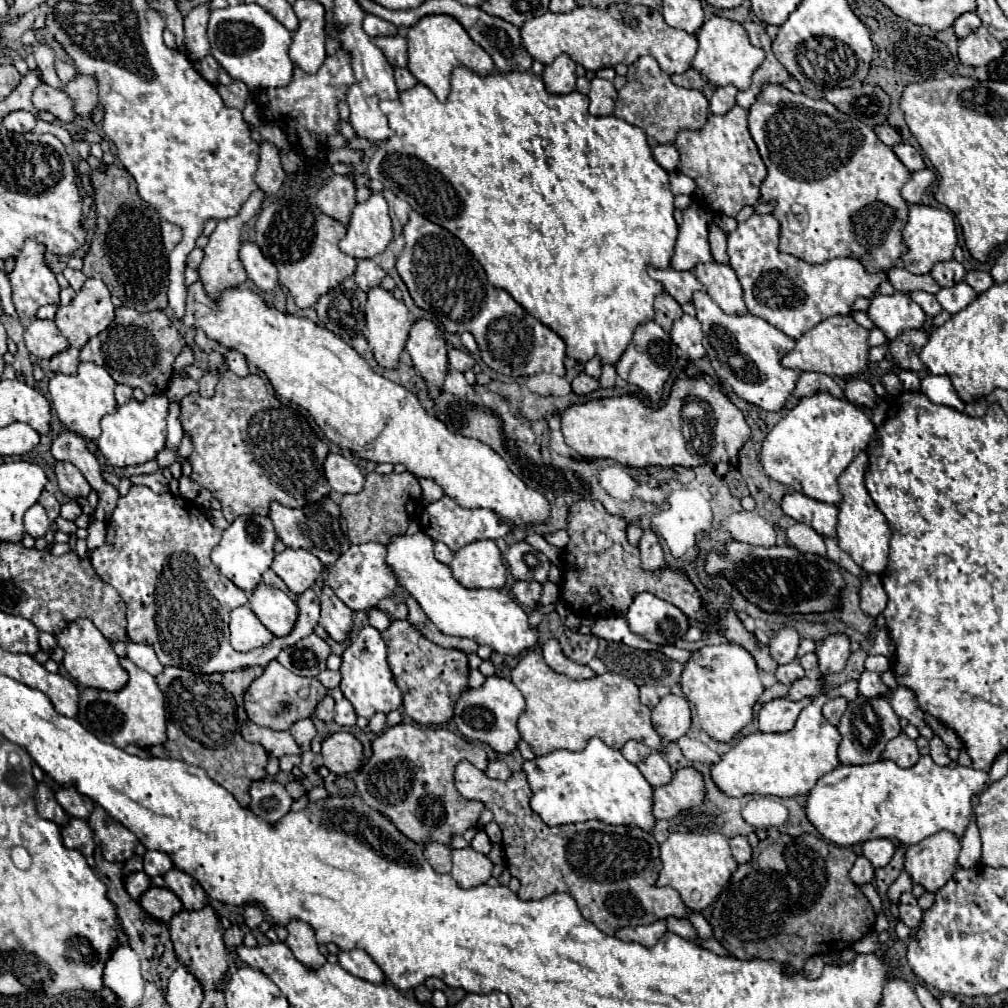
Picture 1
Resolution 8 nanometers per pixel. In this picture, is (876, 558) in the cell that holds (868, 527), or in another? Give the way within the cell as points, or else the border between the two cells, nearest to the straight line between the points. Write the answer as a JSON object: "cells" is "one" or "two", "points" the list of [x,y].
{"cells":"one","points":[[878,554]]}

